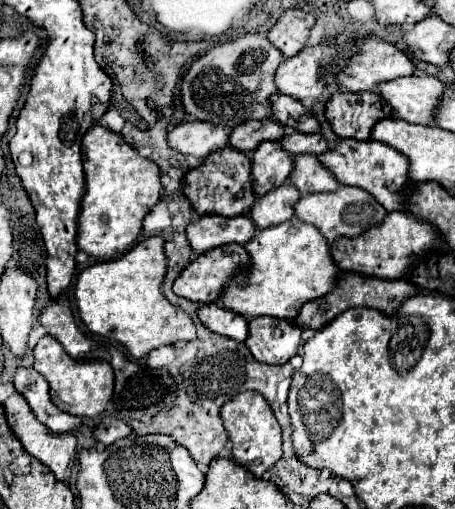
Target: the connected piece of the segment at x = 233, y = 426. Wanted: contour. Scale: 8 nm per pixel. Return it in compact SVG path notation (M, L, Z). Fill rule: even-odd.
M247 390L221 406L221 418L223 418L225 430L229 432L229 438L233 442L233 460L237 464L249 468L249 472L253 472L257 478L261 478L263 472L269 470L283 454L281 426L277 424L277 418L275 418L269 402L261 394Z

